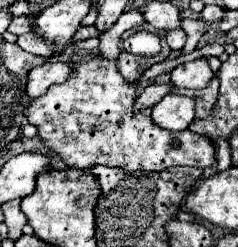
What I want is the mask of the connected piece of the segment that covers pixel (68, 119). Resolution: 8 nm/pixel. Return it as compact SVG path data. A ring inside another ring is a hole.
M88 57L74 63L76 69L72 77L66 83L52 85L44 97L38 97L30 103L26 111L28 123L38 127L38 135L44 139L44 143L54 149L58 155L64 157L68 167L74 169L86 169L92 165L108 165L108 167L122 167L132 171L144 169L144 171L164 171L172 165L190 165L190 167L210 167L216 163L216 149L210 139L185 129L172 132L158 127L151 118L152 107L134 115L132 105L136 99L136 85L126 83L118 69L116 61L102 59L102 57Z

